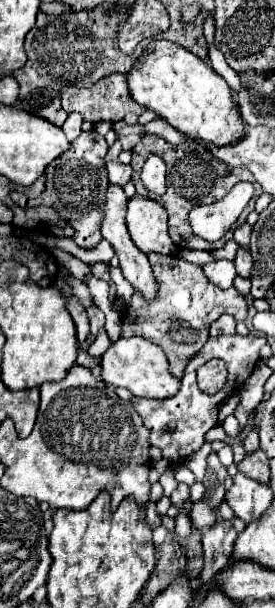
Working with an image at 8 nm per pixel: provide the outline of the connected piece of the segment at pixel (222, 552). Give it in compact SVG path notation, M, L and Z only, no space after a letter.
M218 519L212 527L204 529L202 533L204 567L200 571L200 579L204 583L212 581L228 565L234 549L234 541L245 527L246 523L242 523L240 519L234 519L230 523L224 519Z

